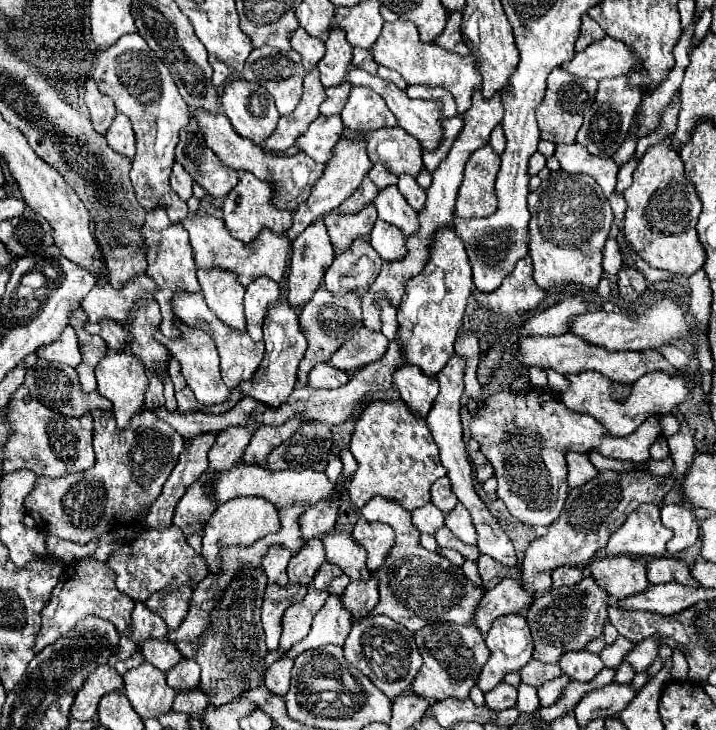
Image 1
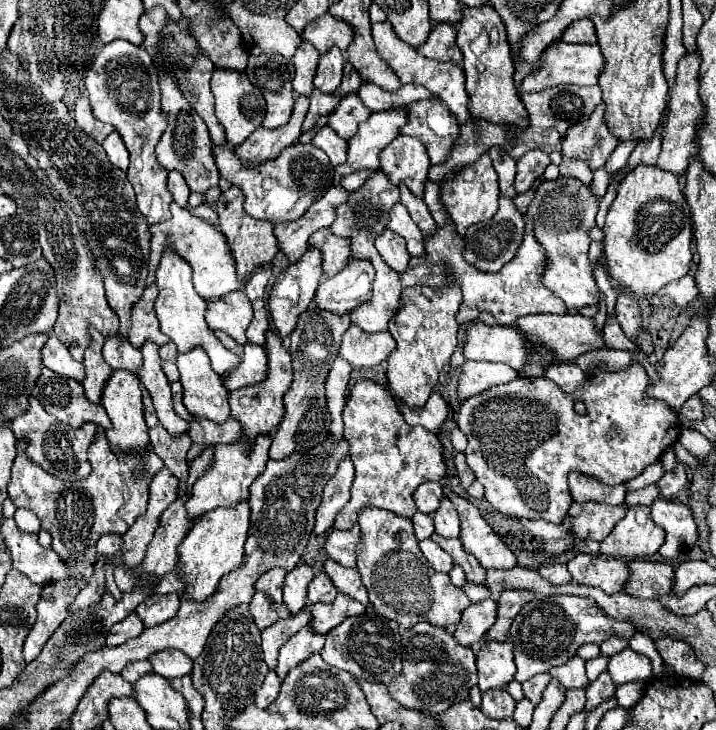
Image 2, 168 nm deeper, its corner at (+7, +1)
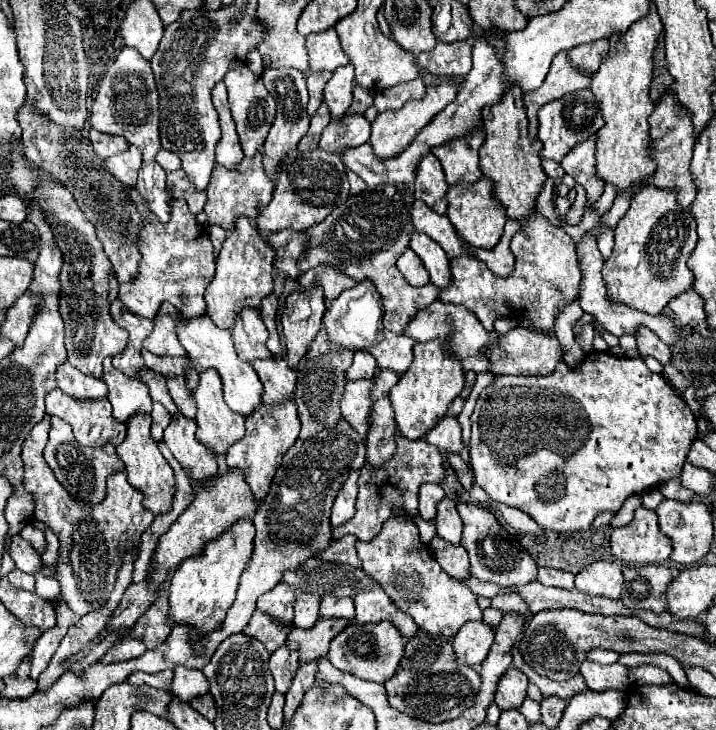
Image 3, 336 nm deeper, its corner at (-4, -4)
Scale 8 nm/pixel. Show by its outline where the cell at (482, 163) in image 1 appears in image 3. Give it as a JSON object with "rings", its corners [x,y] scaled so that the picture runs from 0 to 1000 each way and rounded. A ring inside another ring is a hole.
{"rings":[[[672,242],[669,248],[663,248],[663,253],[649,253],[649,256],[647,253],[630,253],[624,262],[624,275],[627,275],[624,297],[633,305],[633,311],[661,338],[689,341],[703,322],[703,308],[708,303],[708,295],[703,292],[703,286],[697,286],[697,275],[691,275],[689,256],[691,256],[691,251],[683,242]]]}

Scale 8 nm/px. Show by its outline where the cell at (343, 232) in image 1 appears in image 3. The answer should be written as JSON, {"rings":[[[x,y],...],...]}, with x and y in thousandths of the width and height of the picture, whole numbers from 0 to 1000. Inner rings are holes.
{"rings":[[[443,363],[437,368],[432,368],[429,374],[423,374],[418,379],[418,390],[420,396],[432,396],[443,388],[448,388],[451,399],[454,399],[454,410],[468,410],[476,399],[487,396],[496,390],[496,382],[485,379],[476,374],[476,368],[468,368],[462,363]]]}

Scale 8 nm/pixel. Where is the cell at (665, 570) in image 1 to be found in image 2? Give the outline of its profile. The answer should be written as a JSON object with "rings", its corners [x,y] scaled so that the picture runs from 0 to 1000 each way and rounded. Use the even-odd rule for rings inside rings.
{"rings":[[[883,767],[877,773],[880,789],[872,800],[872,811],[888,819],[922,819],[939,811],[941,781],[936,773]]]}

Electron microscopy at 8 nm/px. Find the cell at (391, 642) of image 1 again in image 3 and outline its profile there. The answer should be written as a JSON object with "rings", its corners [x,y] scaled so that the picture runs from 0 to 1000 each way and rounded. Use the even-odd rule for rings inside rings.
{"rings":[[[532,851],[527,856],[501,856],[501,853],[487,856],[462,878],[462,886],[457,895],[457,903],[473,919],[482,919],[501,930],[513,930],[524,936],[543,933],[552,925],[560,900],[563,900],[563,873],[557,862],[552,862],[541,851]]]}

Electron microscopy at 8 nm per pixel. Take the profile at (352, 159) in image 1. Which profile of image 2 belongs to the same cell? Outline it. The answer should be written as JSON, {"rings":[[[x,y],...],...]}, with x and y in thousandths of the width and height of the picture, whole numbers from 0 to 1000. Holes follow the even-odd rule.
{"rings":[[[539,151],[520,153],[511,167],[500,173],[500,181],[486,192],[486,222],[469,230],[466,252],[475,241],[492,238],[497,233],[525,233],[531,230],[531,208],[559,184],[559,175],[567,170],[564,151]]]}

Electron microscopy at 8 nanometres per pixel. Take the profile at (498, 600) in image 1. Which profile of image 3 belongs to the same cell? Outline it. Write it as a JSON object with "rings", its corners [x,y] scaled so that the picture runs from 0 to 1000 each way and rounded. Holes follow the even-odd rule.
{"rings":[[[652,851],[633,875],[633,889],[644,911],[669,911],[689,881],[689,859],[677,851]]]}

